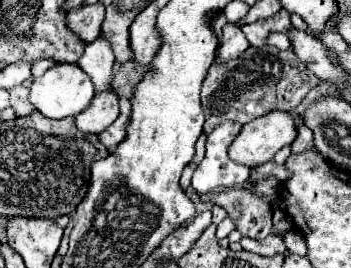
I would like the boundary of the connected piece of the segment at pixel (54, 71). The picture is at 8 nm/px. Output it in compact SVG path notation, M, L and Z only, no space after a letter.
M58 64L50 68L44 76L32 80L30 84L30 102L32 106L46 118L68 118L68 116L78 116L92 100L94 96L94 86L90 76L80 70L76 64Z

